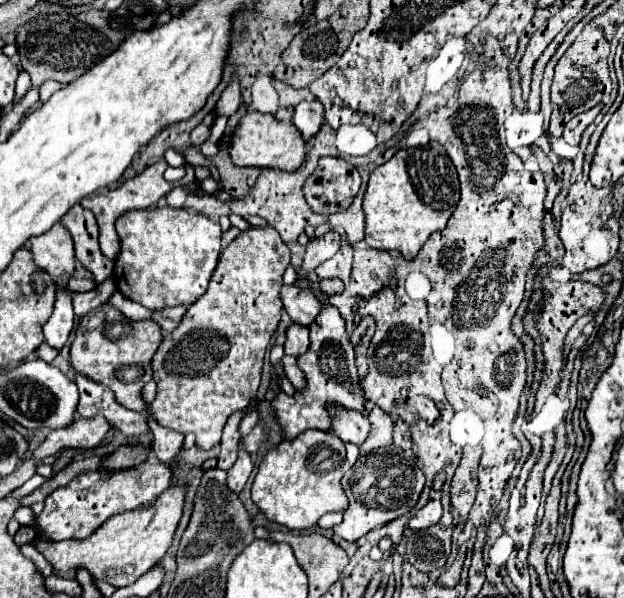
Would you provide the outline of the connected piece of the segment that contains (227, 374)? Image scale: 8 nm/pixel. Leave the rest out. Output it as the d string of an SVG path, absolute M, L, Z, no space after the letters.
M249 228L241 232L223 252L219 258L219 266L215 268L215 274L211 278L211 286L207 288L207 294L187 306L185 316L181 318L179 326L173 332L167 332L163 336L163 342L155 356L151 358L151 368L153 368L153 380L157 382L157 394L151 404L147 404L145 410L135 412L127 410L115 400L115 394L97 384L91 382L83 376L75 376L75 382L79 386L79 406L77 412L83 418L93 418L93 416L105 416L109 426L113 430L119 430L123 436L133 438L149 432L149 426L145 426L147 416L153 416L159 426L171 428L179 434L195 434L195 446L201 450L211 450L219 444L223 426L227 418L233 412L243 412L247 410L249 402L255 398L259 382L261 382L261 368L263 368L263 358L265 350L271 342L273 332L277 330L277 324L281 320L281 298L279 290L283 286L283 272L291 262L291 250L289 246L281 240L279 232L273 228Z

